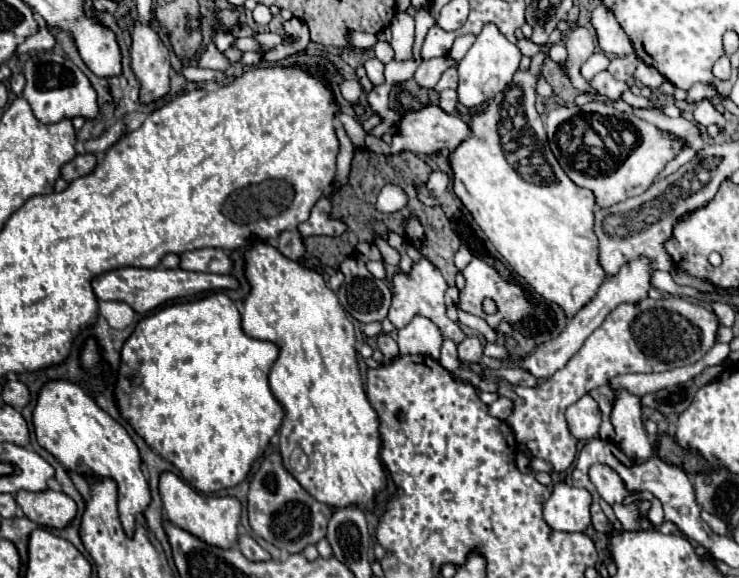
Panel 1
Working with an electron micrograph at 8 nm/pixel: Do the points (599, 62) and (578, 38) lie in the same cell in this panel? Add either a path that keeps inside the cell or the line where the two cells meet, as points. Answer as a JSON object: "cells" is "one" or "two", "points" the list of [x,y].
{"cells":"two","points":[[588,82],[580,74],[580,69],[581,66],[588,60],[588,58],[590,58],[595,52]]}

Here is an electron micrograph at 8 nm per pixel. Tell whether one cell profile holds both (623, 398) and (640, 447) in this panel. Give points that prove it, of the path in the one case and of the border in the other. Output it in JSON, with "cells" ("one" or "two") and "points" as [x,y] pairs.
{"cells":"one","points":[[638,444]]}

